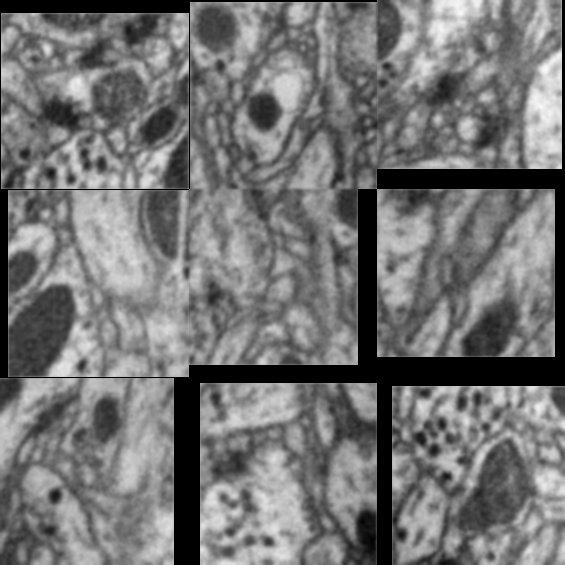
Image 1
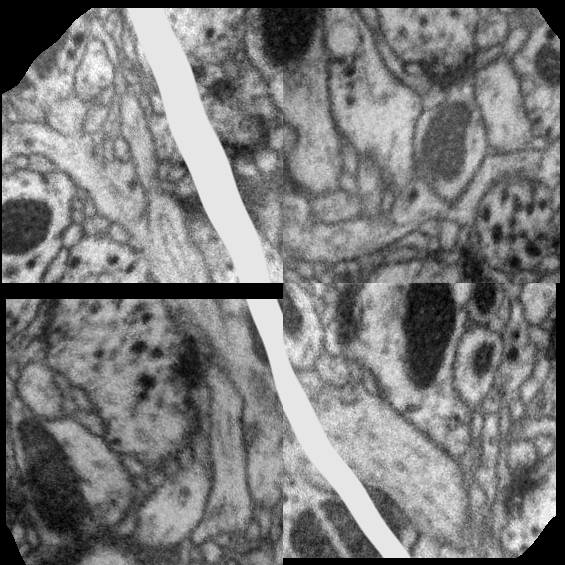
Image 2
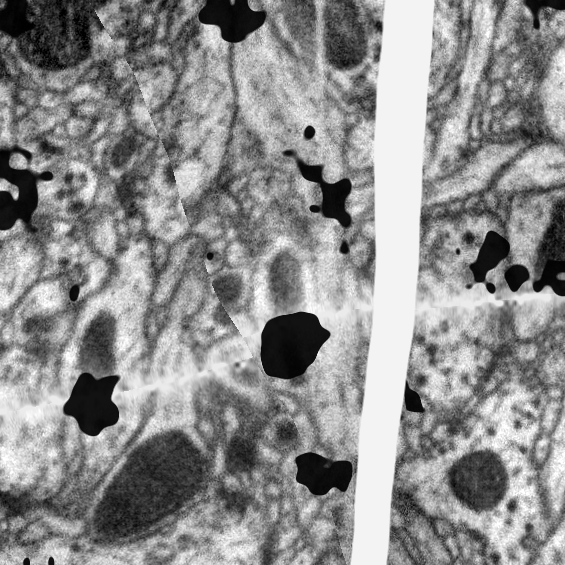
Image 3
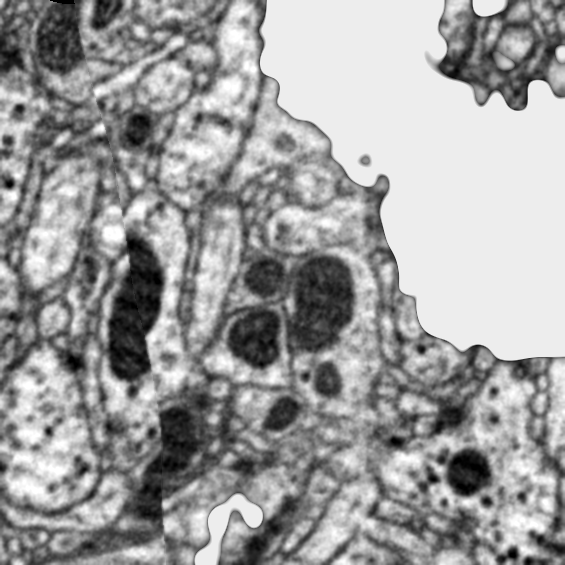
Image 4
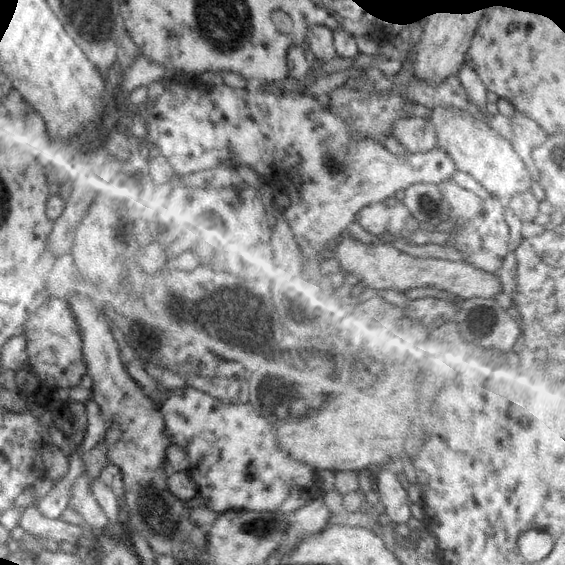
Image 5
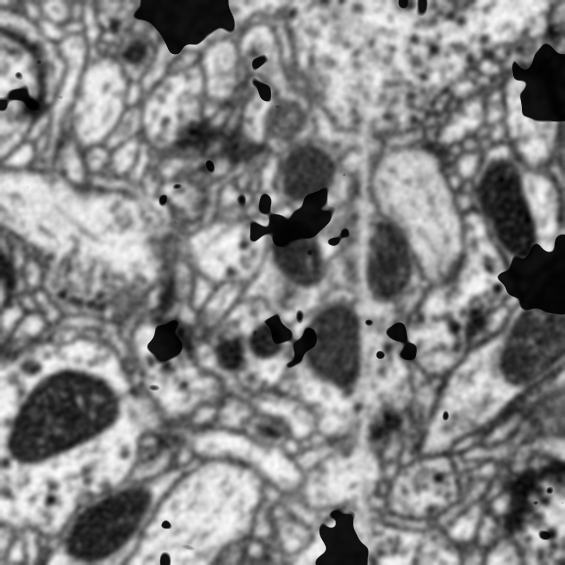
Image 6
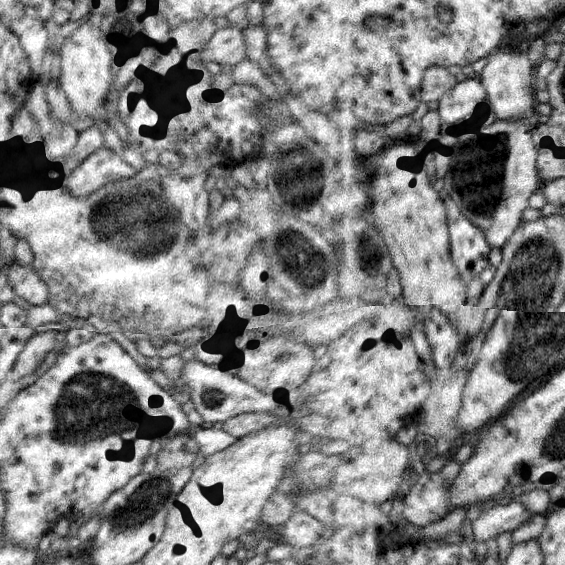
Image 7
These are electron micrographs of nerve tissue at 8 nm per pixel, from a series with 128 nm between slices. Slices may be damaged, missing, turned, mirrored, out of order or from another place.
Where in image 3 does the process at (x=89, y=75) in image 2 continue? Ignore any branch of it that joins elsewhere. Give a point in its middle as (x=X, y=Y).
(x=307, y=559)

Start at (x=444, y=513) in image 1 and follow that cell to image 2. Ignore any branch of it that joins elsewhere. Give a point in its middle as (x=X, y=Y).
(x=497, y=91)

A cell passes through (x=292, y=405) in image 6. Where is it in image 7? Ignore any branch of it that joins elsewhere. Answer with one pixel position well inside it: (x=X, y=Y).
(x=217, y=397)

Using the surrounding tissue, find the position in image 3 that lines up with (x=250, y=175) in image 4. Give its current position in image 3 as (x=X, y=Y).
(x=225, y=184)

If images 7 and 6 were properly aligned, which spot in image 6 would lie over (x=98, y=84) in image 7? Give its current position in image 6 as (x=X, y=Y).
(x=113, y=92)

